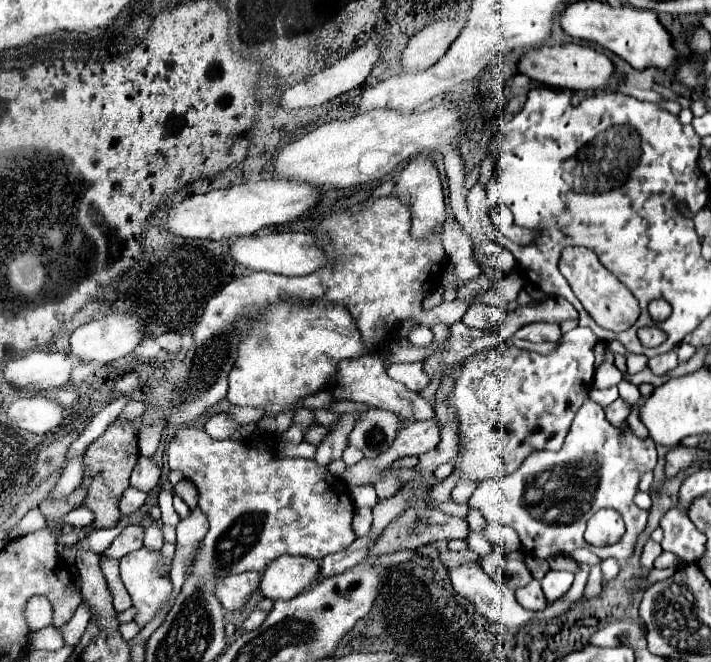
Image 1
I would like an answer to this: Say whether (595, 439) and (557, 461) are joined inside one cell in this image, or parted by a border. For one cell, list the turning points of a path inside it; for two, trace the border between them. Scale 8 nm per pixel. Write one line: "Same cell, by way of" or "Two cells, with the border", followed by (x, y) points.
Same cell, by way of (578, 446)

